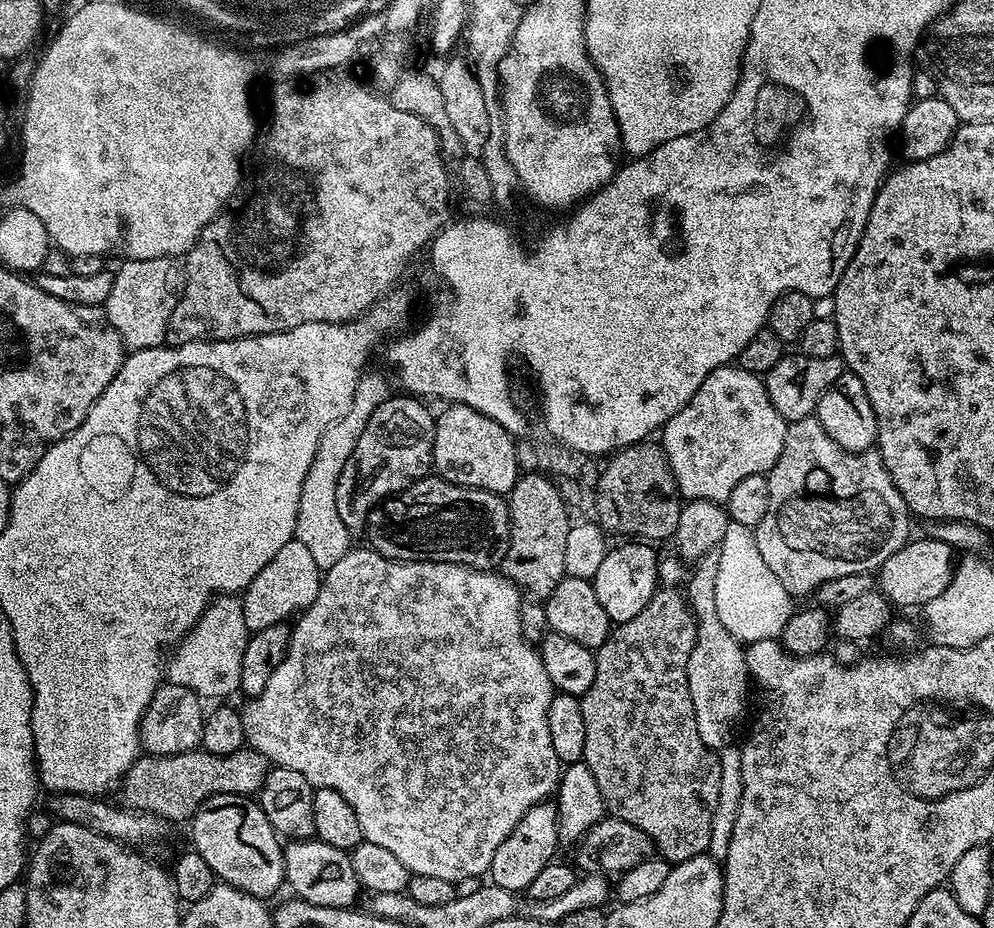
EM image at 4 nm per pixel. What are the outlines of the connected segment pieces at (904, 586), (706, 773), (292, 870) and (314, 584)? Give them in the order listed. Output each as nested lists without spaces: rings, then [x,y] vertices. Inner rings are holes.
[[[924,538],[924,540],[909,539],[878,569],[878,590],[884,595],[889,604],[900,608],[923,609],[930,598],[938,598],[946,586],[950,586],[954,571],[954,549],[946,542]],[[900,607],[900,608],[899,608]]]
[[[668,588],[657,589],[650,602],[643,608],[641,614],[630,618],[630,622],[617,624],[608,633],[606,642],[595,649],[596,673],[594,682],[590,682],[590,690],[580,697],[582,706],[582,719],[586,721],[586,746],[582,763],[594,774],[594,782],[598,782],[598,790],[604,799],[605,809],[611,815],[622,818],[622,822],[630,822],[630,826],[638,826],[642,834],[652,839],[653,849],[658,853],[659,859],[667,860],[669,865],[681,864],[695,856],[705,855],[710,849],[712,837],[712,819],[714,810],[718,806],[718,794],[722,786],[722,770],[720,757],[702,742],[698,734],[698,724],[695,721],[694,704],[691,701],[690,686],[687,685],[687,662],[690,652],[694,650],[696,640],[696,617],[693,615],[689,602],[681,593]]]
[[[292,838],[283,845],[284,878],[287,887],[292,887],[299,899],[310,902],[314,906],[330,906],[331,908],[350,908],[362,896],[358,878],[354,874],[351,855],[334,846],[326,846],[326,842],[315,838]]]
[[[294,538],[286,542],[286,546],[282,546],[282,550],[278,550],[278,554],[274,554],[274,558],[270,558],[270,562],[266,562],[258,574],[254,574],[254,582],[250,582],[250,586],[242,593],[240,605],[248,632],[266,630],[268,626],[299,617],[318,598],[321,579],[322,570],[318,562],[314,562],[310,550],[306,550],[306,546]]]

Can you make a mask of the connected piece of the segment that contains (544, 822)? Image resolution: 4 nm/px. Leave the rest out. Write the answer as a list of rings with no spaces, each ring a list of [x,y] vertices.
[[[541,802],[530,810],[526,810],[522,822],[518,822],[518,826],[514,826],[510,838],[506,838],[506,842],[502,842],[502,846],[498,846],[498,850],[494,850],[490,869],[491,883],[517,894],[528,889],[530,882],[534,882],[534,878],[538,878],[538,874],[542,874],[546,865],[553,863],[555,856],[552,855],[555,854],[556,848],[561,847],[558,834],[559,821],[560,817],[555,803]]]

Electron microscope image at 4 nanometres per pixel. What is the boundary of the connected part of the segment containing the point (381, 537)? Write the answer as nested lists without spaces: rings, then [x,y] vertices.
[[[435,474],[416,481],[402,492],[384,501],[380,517],[369,523],[366,529],[367,543],[372,551],[380,552],[387,560],[429,560],[461,564],[467,568],[496,570],[504,563],[504,555],[510,542],[508,501],[503,495],[481,488],[464,488],[461,484],[449,484]]]

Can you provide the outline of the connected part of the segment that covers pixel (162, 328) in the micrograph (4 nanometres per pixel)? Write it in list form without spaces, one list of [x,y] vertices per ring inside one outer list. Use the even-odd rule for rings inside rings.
[[[171,256],[124,260],[121,265],[112,277],[110,298],[102,306],[104,313],[114,330],[118,330],[125,349],[137,352],[161,347],[168,339],[168,323],[174,306],[178,306],[184,292],[185,265]]]

